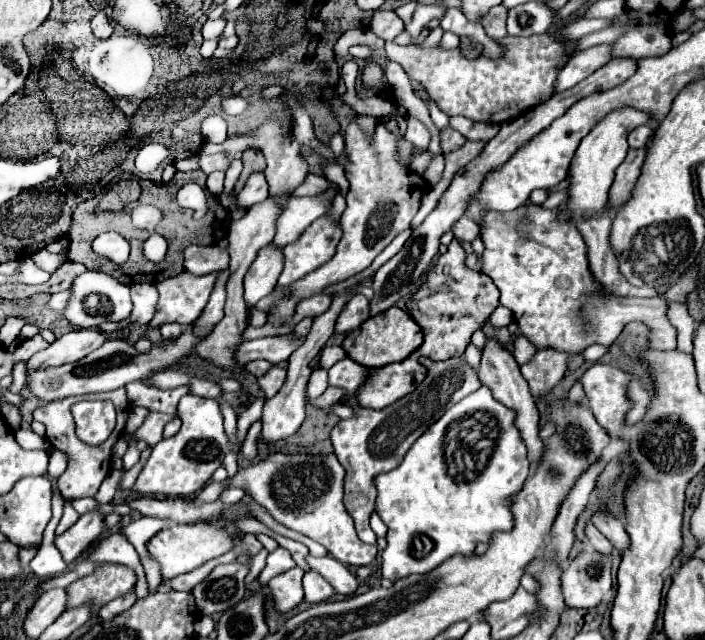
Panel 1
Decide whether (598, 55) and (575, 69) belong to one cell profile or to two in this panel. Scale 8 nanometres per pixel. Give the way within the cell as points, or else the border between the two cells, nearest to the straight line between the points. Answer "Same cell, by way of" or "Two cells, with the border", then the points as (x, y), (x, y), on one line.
Same cell, by way of (578, 72)

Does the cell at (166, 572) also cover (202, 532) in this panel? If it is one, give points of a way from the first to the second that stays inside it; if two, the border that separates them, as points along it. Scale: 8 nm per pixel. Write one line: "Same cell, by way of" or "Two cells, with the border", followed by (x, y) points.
Same cell, by way of (176, 546)

